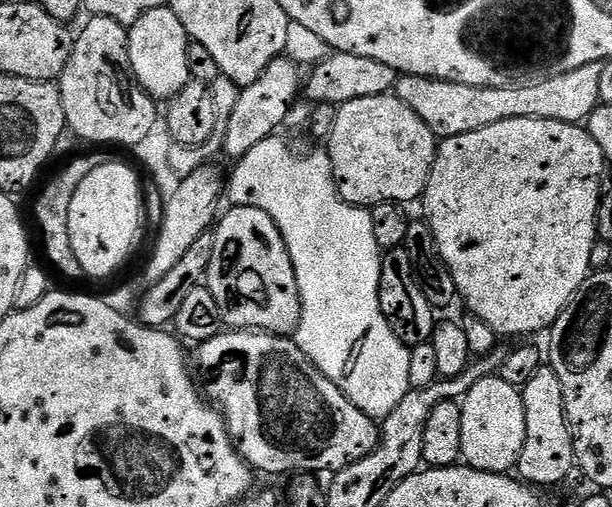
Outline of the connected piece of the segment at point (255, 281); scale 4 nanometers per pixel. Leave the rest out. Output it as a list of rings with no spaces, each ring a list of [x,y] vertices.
[[[232,206],[223,211],[212,234],[212,255],[206,275],[208,291],[218,300],[224,326],[233,330],[261,330],[267,334],[295,335],[300,323],[300,293],[290,252],[266,212],[249,206]]]

